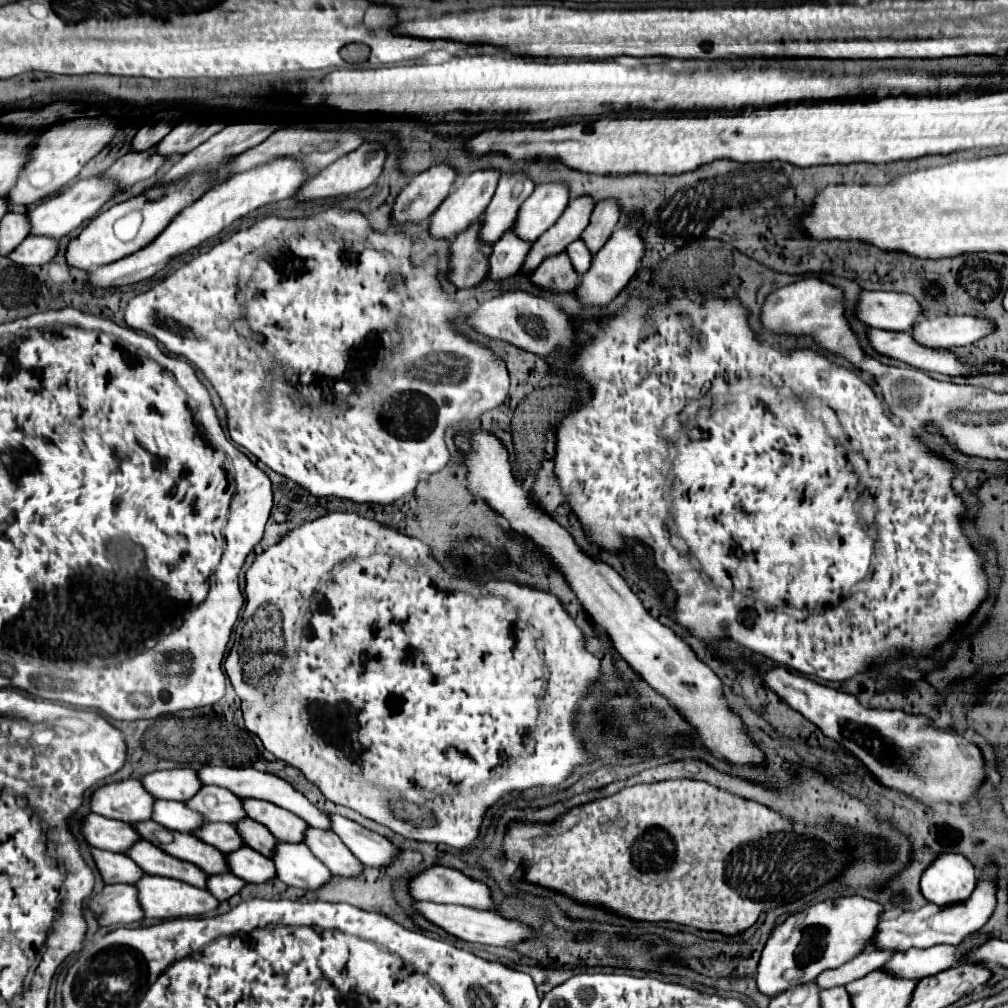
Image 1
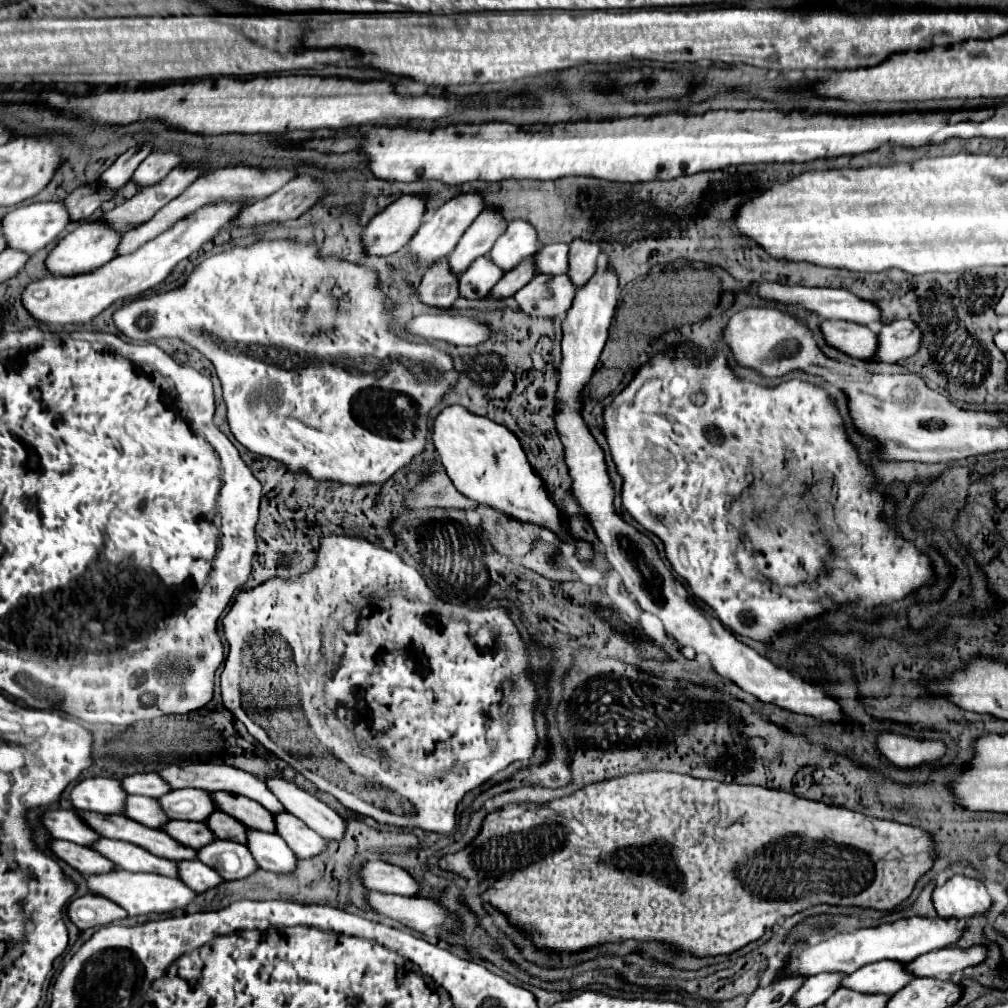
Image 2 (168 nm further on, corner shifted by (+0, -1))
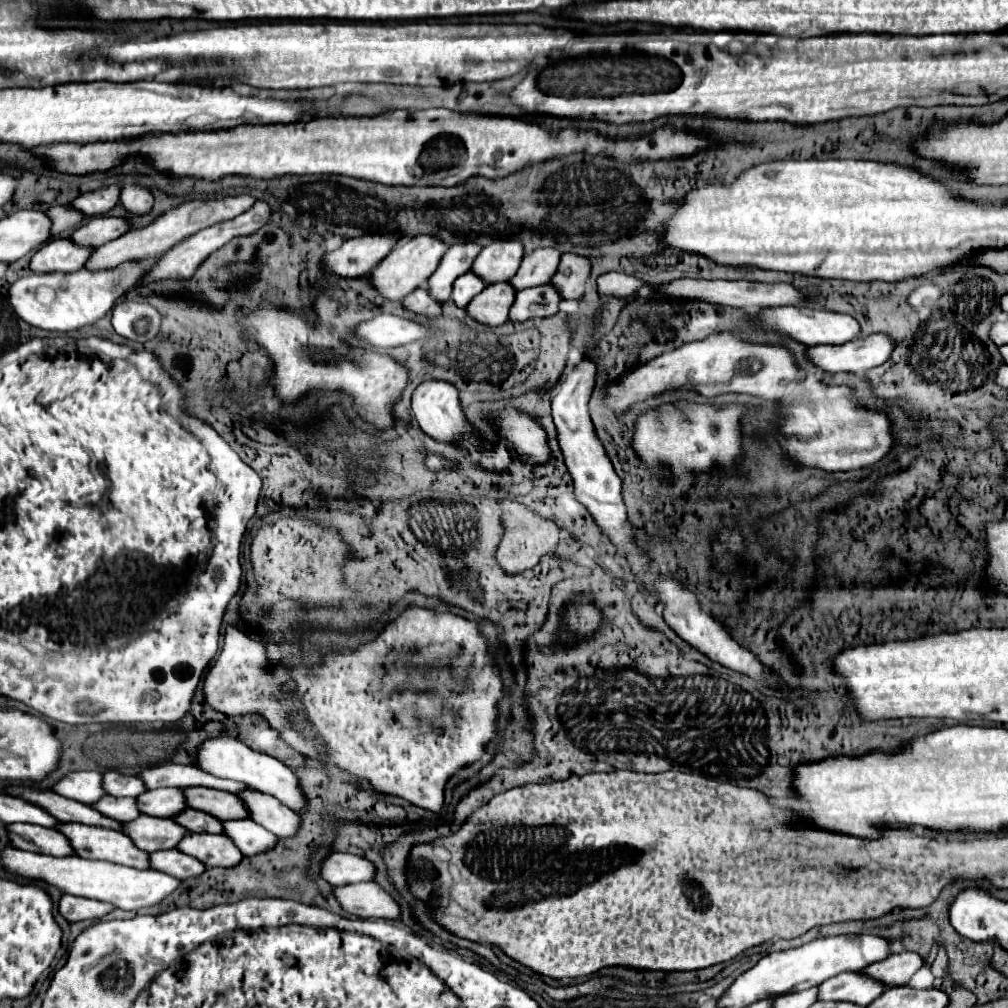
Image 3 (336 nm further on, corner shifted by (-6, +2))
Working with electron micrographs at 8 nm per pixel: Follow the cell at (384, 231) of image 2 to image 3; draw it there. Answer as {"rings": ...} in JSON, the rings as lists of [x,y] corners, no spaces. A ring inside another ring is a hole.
{"rings":[[[399,231],[345,239],[339,249],[327,253],[327,267],[333,273],[345,277],[363,277],[371,273],[377,263],[381,263],[389,255],[389,251],[397,245],[399,239]]]}

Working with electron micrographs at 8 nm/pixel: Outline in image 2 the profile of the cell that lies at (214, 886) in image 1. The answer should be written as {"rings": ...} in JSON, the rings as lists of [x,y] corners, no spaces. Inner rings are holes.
{"rings":[[[179,860],[177,868],[181,882],[187,884],[193,892],[205,892],[207,888],[215,888],[223,882],[213,868],[201,864],[199,860]]]}

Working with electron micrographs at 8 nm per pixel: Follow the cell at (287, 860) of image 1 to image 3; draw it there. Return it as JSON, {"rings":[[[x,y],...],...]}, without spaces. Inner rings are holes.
{"rings":[[[239,819],[239,821],[223,821],[223,827],[227,829],[227,837],[235,841],[235,845],[241,849],[243,855],[261,855],[277,847],[279,837],[275,833],[267,831],[263,825],[251,821],[251,819]]]}

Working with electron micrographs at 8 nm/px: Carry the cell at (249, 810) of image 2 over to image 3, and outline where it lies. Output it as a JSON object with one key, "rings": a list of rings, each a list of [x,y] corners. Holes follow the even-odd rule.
{"rings":[[[191,787],[191,789],[187,789],[187,797],[191,801],[191,807],[211,813],[211,815],[219,817],[221,821],[247,819],[251,815],[247,805],[243,803],[243,799],[235,793],[207,789],[207,787]]]}

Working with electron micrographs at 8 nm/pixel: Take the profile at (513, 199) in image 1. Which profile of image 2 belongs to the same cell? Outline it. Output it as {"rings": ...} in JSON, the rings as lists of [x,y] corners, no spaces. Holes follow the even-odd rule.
{"rings":[[[493,208],[483,210],[477,216],[477,220],[461,236],[455,252],[449,254],[447,262],[449,262],[451,272],[455,272],[459,276],[469,268],[469,264],[473,260],[477,260],[479,256],[487,256],[487,252],[493,248],[493,242],[505,230],[505,226],[507,224],[505,224],[503,216],[499,216],[497,210],[495,212],[493,212]]]}

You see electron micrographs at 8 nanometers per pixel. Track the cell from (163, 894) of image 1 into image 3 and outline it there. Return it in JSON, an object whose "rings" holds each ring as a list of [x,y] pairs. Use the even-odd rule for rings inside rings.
{"rings":[[[7,847],[1,853],[1,865],[27,879],[43,879],[49,885],[63,889],[63,893],[107,901],[125,911],[137,911],[143,907],[159,905],[181,883],[179,879],[163,871],[155,871],[155,869],[141,871],[141,869],[133,869],[133,867],[125,867],[125,865],[117,865],[109,861],[95,861],[95,859],[81,859],[81,857],[51,857],[51,855],[19,851],[13,847]]]}

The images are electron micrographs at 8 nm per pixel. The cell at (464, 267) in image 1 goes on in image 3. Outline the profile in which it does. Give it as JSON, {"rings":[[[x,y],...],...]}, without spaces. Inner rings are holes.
{"rings":[[[419,287],[415,289],[413,293],[409,293],[405,299],[403,299],[403,305],[415,313],[421,313],[421,315],[427,315],[427,317],[435,317],[435,315],[441,315],[443,311],[443,305],[439,301],[435,301],[427,289]]]}

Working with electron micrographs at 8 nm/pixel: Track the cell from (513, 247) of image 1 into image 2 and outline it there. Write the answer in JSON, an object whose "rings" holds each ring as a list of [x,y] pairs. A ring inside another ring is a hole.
{"rings":[[[477,258],[461,276],[459,276],[459,296],[477,300],[485,298],[485,294],[497,284],[503,272],[489,262],[489,258]]]}

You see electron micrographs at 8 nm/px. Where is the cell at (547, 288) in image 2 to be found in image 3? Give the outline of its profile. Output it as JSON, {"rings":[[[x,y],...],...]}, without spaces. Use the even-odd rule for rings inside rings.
{"rings":[[[551,283],[521,289],[521,291],[517,291],[517,297],[515,297],[515,303],[511,307],[509,319],[525,321],[525,319],[553,317],[553,315],[559,313],[561,299],[563,299],[561,293]]]}

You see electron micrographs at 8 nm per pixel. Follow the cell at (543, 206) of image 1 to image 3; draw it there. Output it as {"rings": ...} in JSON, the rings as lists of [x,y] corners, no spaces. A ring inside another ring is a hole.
{"rings":[[[493,241],[491,245],[483,247],[475,259],[473,273],[483,277],[485,283],[509,281],[517,273],[523,255],[525,249],[519,241]]]}

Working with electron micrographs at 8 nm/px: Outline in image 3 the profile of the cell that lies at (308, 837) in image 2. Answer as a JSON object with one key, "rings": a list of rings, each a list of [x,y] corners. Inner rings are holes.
{"rings":[[[259,791],[239,795],[247,801],[247,807],[251,809],[251,819],[259,821],[259,825],[269,829],[277,837],[291,839],[301,831],[301,817],[297,813],[291,813],[291,809],[287,809],[287,805],[283,805],[279,799]]]}

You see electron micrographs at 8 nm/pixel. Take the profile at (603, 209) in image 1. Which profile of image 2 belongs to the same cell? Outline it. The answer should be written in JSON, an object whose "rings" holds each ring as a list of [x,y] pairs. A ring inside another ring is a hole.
{"rings":[[[573,240],[569,246],[569,280],[577,284],[577,288],[585,286],[589,278],[595,272],[595,262],[599,256],[599,246],[593,242],[583,242],[583,240]]]}

